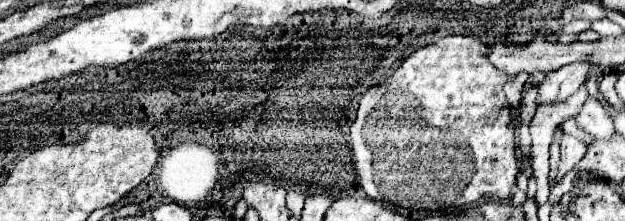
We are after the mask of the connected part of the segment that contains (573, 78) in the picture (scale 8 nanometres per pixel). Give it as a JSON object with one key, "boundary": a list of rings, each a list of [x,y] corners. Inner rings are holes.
{"boundary":[[[580,59],[580,61],[574,61],[570,65],[556,69],[554,73],[548,73],[548,79],[538,87],[540,89],[538,103],[562,101],[568,95],[576,93],[584,85],[580,81],[586,81],[590,67],[592,67],[592,63],[588,59]]]}

